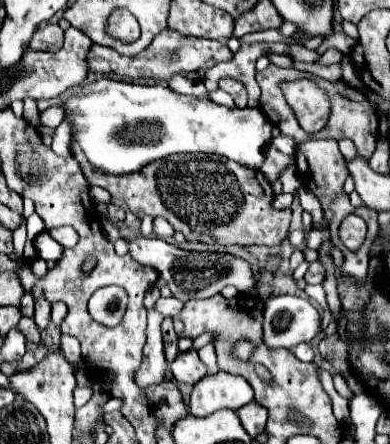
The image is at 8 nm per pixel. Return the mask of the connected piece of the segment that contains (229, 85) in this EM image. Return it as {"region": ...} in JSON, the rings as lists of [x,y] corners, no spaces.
{"region":[[[221,79],[219,81],[219,89],[227,91],[235,99],[237,107],[245,107],[245,103],[247,103],[247,91],[245,91],[243,83],[239,83],[235,79]]]}

